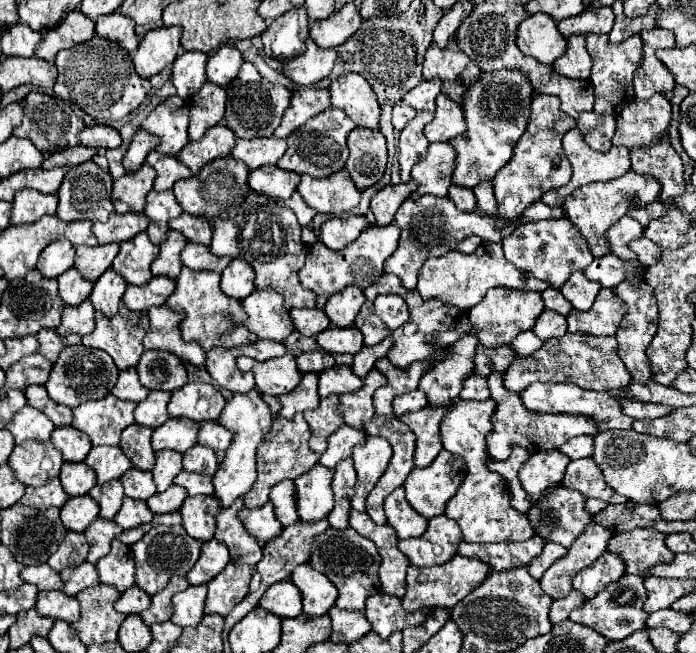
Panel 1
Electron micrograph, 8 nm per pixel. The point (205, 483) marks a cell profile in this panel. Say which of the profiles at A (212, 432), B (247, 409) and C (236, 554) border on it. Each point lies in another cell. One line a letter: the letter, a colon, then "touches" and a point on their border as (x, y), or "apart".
A: apart
B: touches (212, 485)
C: apart

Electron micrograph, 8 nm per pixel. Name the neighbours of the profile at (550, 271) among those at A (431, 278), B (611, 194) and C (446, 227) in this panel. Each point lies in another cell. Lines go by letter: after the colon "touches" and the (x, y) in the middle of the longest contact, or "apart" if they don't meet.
A: touches (521, 270)
B: touches (581, 235)
C: touches (512, 233)

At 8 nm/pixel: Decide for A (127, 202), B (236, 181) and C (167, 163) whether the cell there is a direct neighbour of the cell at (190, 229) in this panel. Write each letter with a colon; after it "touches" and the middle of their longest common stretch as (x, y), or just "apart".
A: apart
B: touches (198, 216)
C: apart

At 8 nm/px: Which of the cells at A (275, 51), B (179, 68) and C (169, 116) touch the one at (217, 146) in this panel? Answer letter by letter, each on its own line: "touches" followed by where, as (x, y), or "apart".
A: apart
B: apart
C: touches (182, 147)

